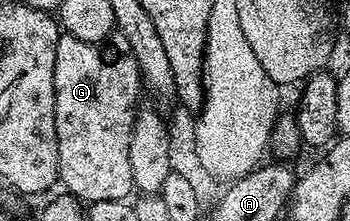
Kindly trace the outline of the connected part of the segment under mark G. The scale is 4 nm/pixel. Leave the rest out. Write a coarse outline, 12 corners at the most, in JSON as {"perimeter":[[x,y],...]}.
{"perimeter":[[58,34],[57,173],[88,205],[134,190],[129,43]]}

